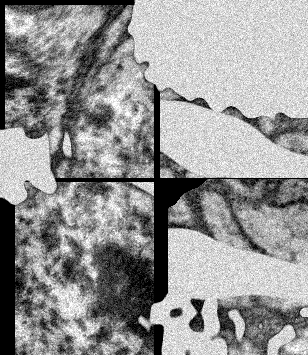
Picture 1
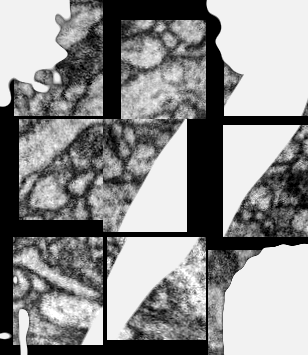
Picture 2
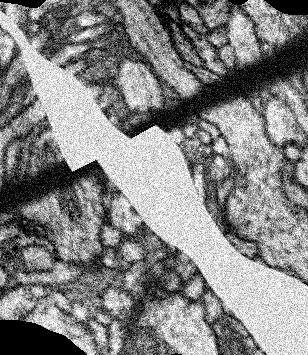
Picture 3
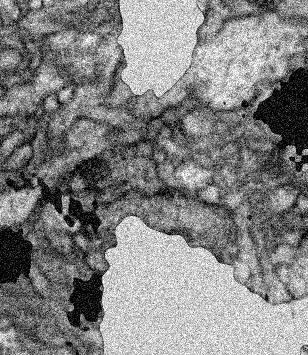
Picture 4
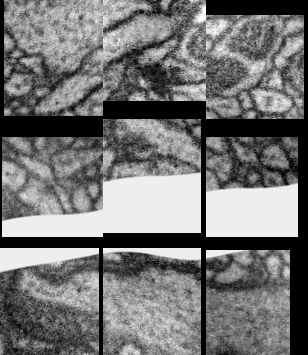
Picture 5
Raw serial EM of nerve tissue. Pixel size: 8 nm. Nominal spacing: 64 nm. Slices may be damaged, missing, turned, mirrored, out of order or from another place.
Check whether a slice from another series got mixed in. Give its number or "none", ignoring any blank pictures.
1

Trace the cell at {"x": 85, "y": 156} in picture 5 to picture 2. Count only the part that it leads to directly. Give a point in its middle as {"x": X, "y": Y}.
{"x": 145, "y": 161}

